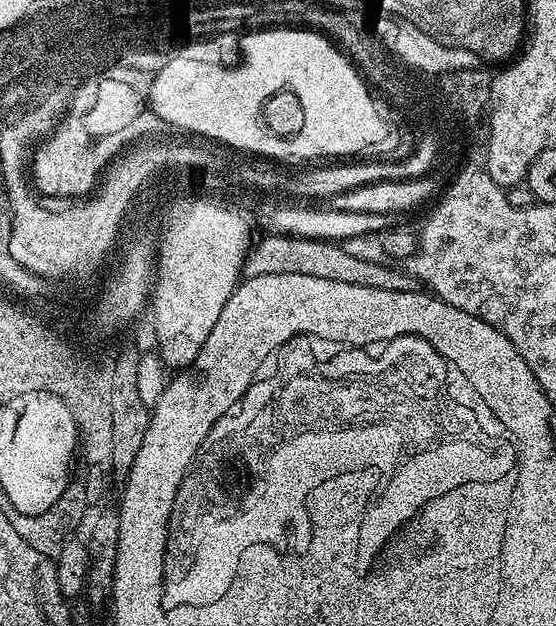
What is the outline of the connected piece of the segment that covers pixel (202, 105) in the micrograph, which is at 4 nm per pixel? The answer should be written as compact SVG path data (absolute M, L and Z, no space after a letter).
M270 26L265 30L250 30L241 37L242 40L242 64L234 64L229 68L226 64L213 64L210 60L193 60L192 57L186 56L186 54L180 54L172 62L168 62L163 69L158 72L153 73L152 79L150 81L150 99L149 107L154 110L155 114L159 116L166 124L175 124L178 128L183 128L186 132L195 132L198 136L207 136L210 140L219 140L222 144L227 144L230 148L243 148L244 151L250 152L254 148L254 152L258 156L271 156L274 160L314 160L317 156L342 156L338 158L354 158L358 151L363 151L368 149L368 138L376 138L378 133L378 127L376 126L376 118L374 116L374 108L366 100L366 91L358 85L358 76L354 72L350 72L349 66L344 62L347 55L334 43L333 40L327 38L323 33L317 30L307 30L302 26Z

